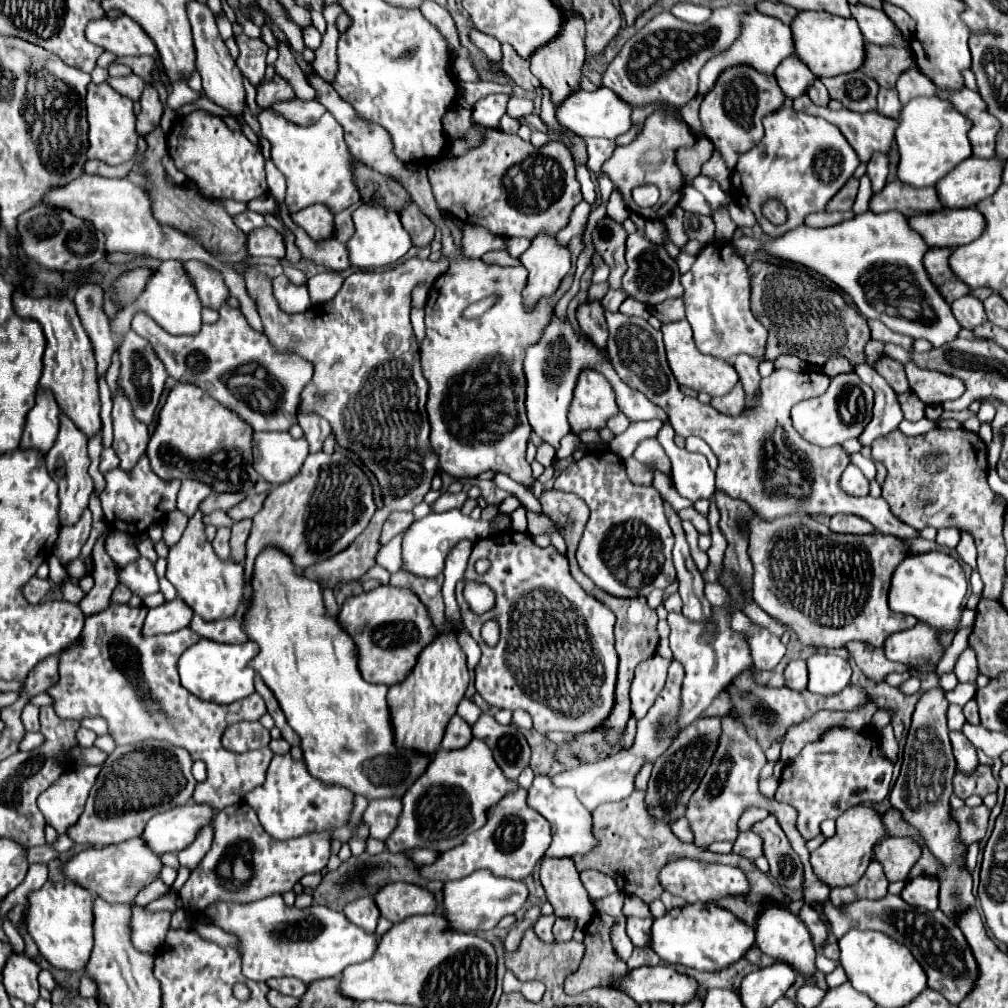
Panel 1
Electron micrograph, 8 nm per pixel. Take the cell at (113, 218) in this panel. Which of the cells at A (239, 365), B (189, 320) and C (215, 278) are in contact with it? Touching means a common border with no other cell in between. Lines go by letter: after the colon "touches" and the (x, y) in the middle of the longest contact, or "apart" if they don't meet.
A: touches (247, 321)
B: touches (171, 259)
C: touches (211, 268)

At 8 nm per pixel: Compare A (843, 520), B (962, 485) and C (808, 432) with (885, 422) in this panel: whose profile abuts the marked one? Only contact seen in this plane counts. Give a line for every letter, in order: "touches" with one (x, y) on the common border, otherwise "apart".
A: apart
B: touches (884, 435)
C: touches (873, 399)

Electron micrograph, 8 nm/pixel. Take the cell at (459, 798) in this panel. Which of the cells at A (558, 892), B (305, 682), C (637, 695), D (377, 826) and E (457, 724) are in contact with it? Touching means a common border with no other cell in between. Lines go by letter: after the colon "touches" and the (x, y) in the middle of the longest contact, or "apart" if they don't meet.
A: apart
B: touches (417, 778)
C: apart
D: touches (397, 820)
E: touches (456, 748)

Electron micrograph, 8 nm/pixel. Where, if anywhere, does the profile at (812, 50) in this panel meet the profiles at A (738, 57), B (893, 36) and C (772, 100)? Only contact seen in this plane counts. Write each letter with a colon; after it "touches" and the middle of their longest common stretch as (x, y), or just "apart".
A: touches (792, 38)
B: touches (859, 28)
C: apart

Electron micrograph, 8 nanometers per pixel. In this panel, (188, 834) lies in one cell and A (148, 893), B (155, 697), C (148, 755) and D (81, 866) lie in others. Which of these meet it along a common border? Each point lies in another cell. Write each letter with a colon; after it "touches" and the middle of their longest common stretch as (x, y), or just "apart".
A: apart
B: touches (207, 805)
C: touches (161, 812)
D: touches (149, 846)

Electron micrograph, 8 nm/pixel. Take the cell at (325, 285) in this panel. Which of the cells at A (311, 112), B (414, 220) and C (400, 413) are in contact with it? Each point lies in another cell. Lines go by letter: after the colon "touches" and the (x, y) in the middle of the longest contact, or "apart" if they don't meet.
A: apart
B: apart
C: touches (333, 296)

